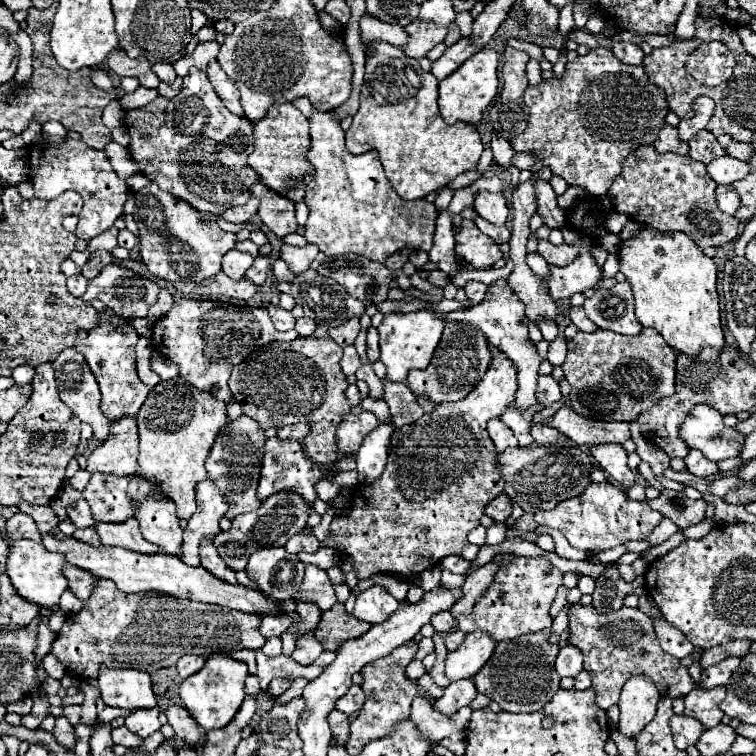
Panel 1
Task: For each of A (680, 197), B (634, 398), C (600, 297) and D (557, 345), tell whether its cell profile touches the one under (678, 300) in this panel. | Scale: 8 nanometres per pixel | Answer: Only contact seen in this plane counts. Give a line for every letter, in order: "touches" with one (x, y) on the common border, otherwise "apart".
A: touches (673, 231)
B: touches (662, 337)
C: touches (633, 304)
D: apart

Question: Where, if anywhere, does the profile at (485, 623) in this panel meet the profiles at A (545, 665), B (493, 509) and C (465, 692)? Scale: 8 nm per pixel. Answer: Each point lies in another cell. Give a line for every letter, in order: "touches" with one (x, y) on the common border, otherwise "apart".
A: touches (523, 635)
B: apart
C: apart

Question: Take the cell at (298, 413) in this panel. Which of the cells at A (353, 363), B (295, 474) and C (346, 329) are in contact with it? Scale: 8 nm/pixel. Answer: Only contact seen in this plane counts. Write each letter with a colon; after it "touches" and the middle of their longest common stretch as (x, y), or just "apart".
A: touches (340, 362)
B: touches (315, 463)
C: touches (335, 341)

